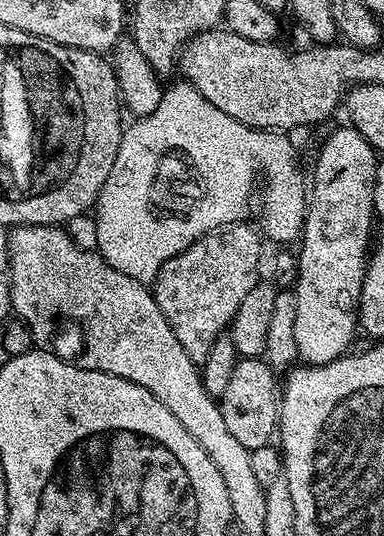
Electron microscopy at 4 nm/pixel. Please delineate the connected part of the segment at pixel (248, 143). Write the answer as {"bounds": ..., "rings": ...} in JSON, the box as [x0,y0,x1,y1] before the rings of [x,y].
{"bounds":[92,83,308,283],"rings":[[[188,83],[181,84],[182,85],[167,84],[162,91],[160,107],[156,107],[156,111],[152,111],[152,115],[144,115],[143,117],[131,120],[129,124],[123,128],[120,147],[114,150],[112,171],[106,173],[104,187],[98,190],[96,208],[92,213],[94,222],[96,223],[97,252],[101,253],[102,258],[104,258],[109,265],[116,267],[116,271],[120,271],[124,275],[128,275],[132,279],[143,283],[153,282],[154,277],[160,271],[160,267],[164,262],[183,253],[193,241],[198,241],[208,233],[225,229],[228,225],[239,224],[239,222],[243,220],[242,201],[250,201],[253,199],[254,184],[258,181],[258,173],[266,180],[266,198],[262,201],[261,232],[265,234],[269,240],[271,237],[274,241],[297,242],[299,238],[301,238],[302,228],[306,222],[308,181],[305,176],[302,178],[302,169],[298,166],[298,153],[294,150],[293,143],[286,138],[289,136],[282,131],[249,129],[244,123],[232,119],[232,115],[224,115],[224,111],[220,111],[220,107],[212,107],[212,103],[208,103],[208,99],[204,99],[204,95],[200,95],[200,91],[196,91],[196,87],[192,87]]]}

